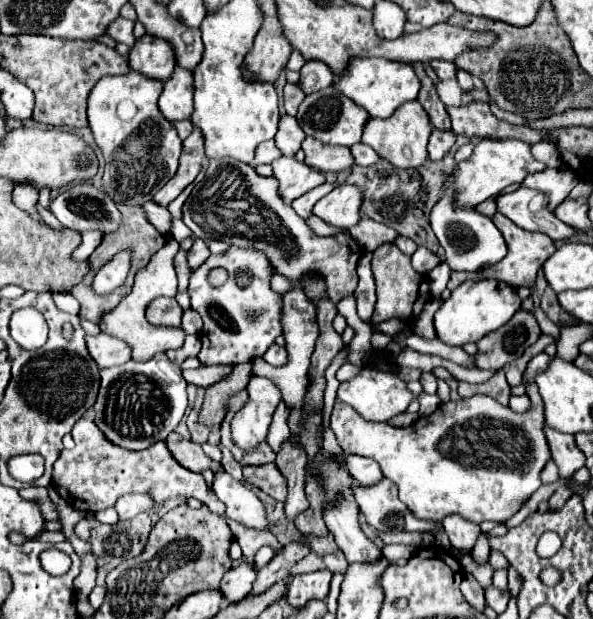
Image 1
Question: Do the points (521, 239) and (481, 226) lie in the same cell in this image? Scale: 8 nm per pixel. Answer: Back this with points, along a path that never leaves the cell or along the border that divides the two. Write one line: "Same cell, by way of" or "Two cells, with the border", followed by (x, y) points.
Two cells, with the border (451, 271), (466, 271), (467, 273), (482, 271), (484, 268), (497, 264), (502, 258), (507, 256), (507, 246), (504, 237), (494, 224), (492, 218)

